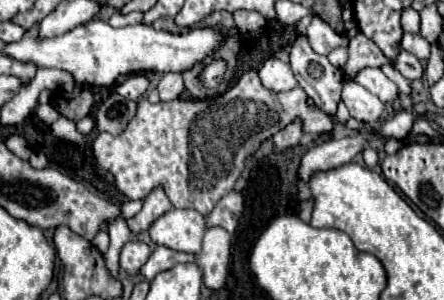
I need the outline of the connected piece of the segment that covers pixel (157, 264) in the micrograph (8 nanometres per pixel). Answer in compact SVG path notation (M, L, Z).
M155 247L149 261L143 265L141 275L151 281L155 275L169 271L171 267L175 267L179 263L193 263L193 261L195 261L195 255L191 255L191 253L179 253L169 247Z

